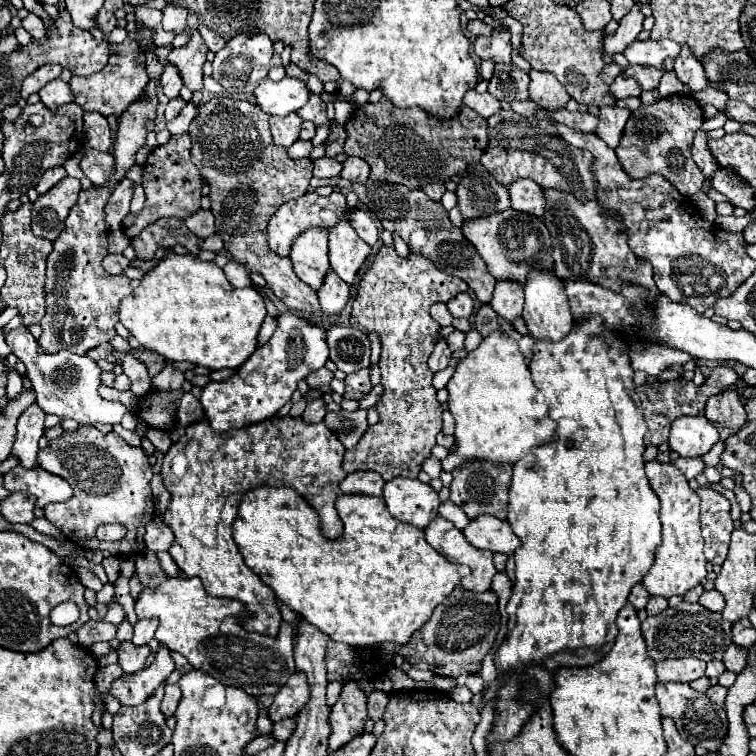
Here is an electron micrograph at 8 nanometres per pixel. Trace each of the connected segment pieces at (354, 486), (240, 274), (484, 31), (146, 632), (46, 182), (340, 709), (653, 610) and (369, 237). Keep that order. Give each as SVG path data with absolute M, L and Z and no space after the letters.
M351 472L339 484L341 494L367 494L367 496L381 496L385 480L377 472Z
M237 260L227 262L227 264L225 264L225 268L223 268L223 272L225 272L227 280L229 280L235 288L245 288L245 286L249 286L249 284L251 284L247 268L245 268L243 264L239 264Z
M477 18L477 20L469 20L467 22L467 32L473 34L473 36L489 36L491 34L491 26Z
M139 620L139 624L135 626L135 634L133 634L133 644L135 646L143 646L149 644L149 640L153 638L157 630L157 620Z
M63 166L51 168L51 170L45 172L45 174L41 176L41 180L37 182L37 186L35 186L37 194L45 194L45 192L47 192L51 186L55 186L61 178L65 178L65 170L63 170Z
M347 684L329 714L331 734L327 740L327 752L335 752L359 736L365 730L365 720L367 696L355 684Z
M651 596L649 598L649 604L647 604L647 616L655 616L655 614L659 614L659 612L663 612L667 608L667 600L663 600L663 598L657 598L657 596Z
M353 210L351 214L351 226L355 228L355 232L369 244L369 246L375 246L377 244L377 238L379 238L379 230L375 226L375 222L369 218L369 214L365 214L363 210Z

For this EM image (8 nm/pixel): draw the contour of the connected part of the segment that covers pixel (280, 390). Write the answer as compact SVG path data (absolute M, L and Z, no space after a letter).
M283 312L279 318L277 330L271 336L271 340L253 352L253 356L235 370L235 374L221 382L209 382L201 392L201 404L205 410L205 416L215 432L225 432L233 428L245 428L249 424L257 424L261 420L267 420L269 416L275 416L289 400L291 394L297 390L297 384L309 376L309 372L315 372L317 368L323 368L329 356L329 348L325 342L325 330L321 326L309 324L307 320L295 316L293 312Z

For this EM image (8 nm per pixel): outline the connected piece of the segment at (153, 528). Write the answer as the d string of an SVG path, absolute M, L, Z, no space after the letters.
M155 518L147 524L145 528L145 544L149 550L153 552L159 552L159 550L167 550L173 542L173 530L161 520L161 518Z

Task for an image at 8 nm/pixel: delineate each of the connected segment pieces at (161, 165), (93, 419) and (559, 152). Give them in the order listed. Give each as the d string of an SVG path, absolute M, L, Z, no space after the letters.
M189 134L171 136L165 146L157 146L147 156L147 166L143 166L143 188L145 188L145 208L139 214L127 214L123 220L123 232L129 238L135 238L141 230L145 230L149 224L157 222L159 218L189 218L195 210L199 210L199 198L201 198L201 186L203 178L201 172L197 172L195 164L189 158L191 150L191 138Z
M13 330L5 336L5 342L11 346L11 352L19 356L27 366L27 378L33 384L37 404L45 414L55 414L59 420L75 420L79 424L119 424L125 408L121 402L109 402L99 394L101 386L101 368L89 356L77 356L69 350L57 354L37 354L35 340L27 330Z
M503 110L503 112L491 116L487 122L489 122L489 146L487 146L485 154L481 156L481 164L501 186L509 188L509 184L513 184L513 180L529 178L529 180L537 182L543 190L557 188L557 190L573 194L579 202L597 200L597 180L593 180L593 170L591 170L593 158L589 156L589 152L565 144L565 140L561 136L551 132L551 126L545 120L537 120L535 116L525 118L513 110Z

